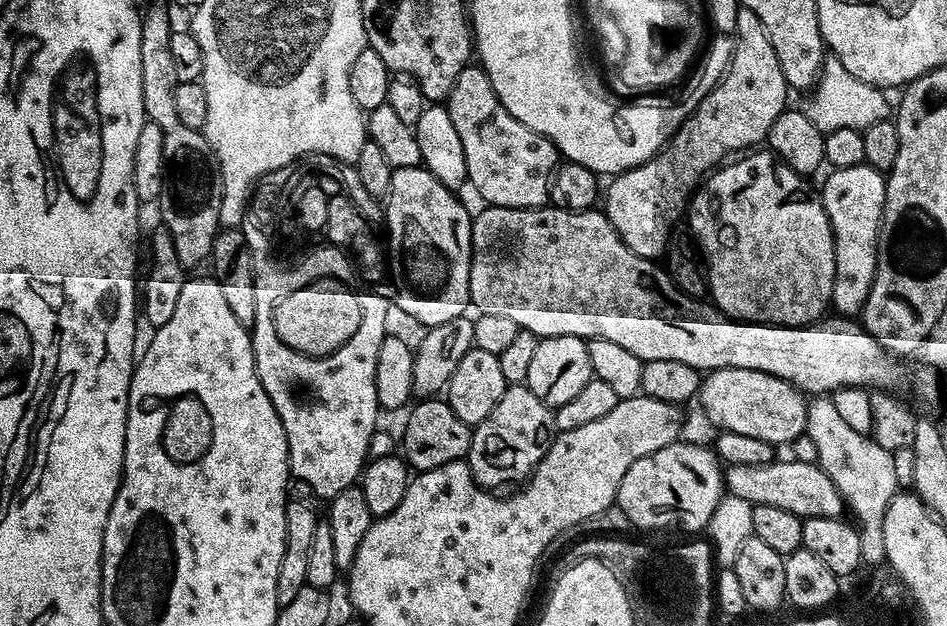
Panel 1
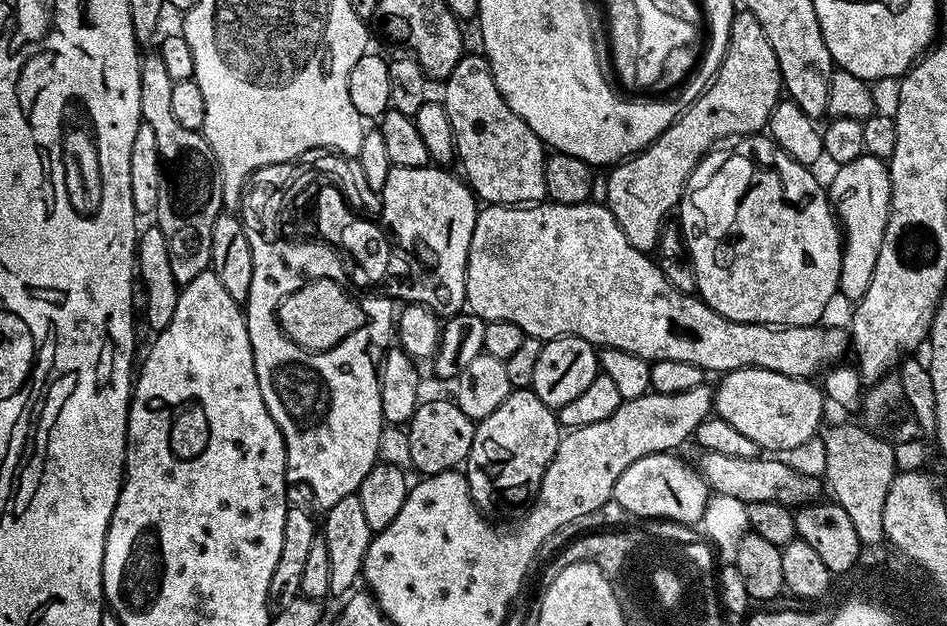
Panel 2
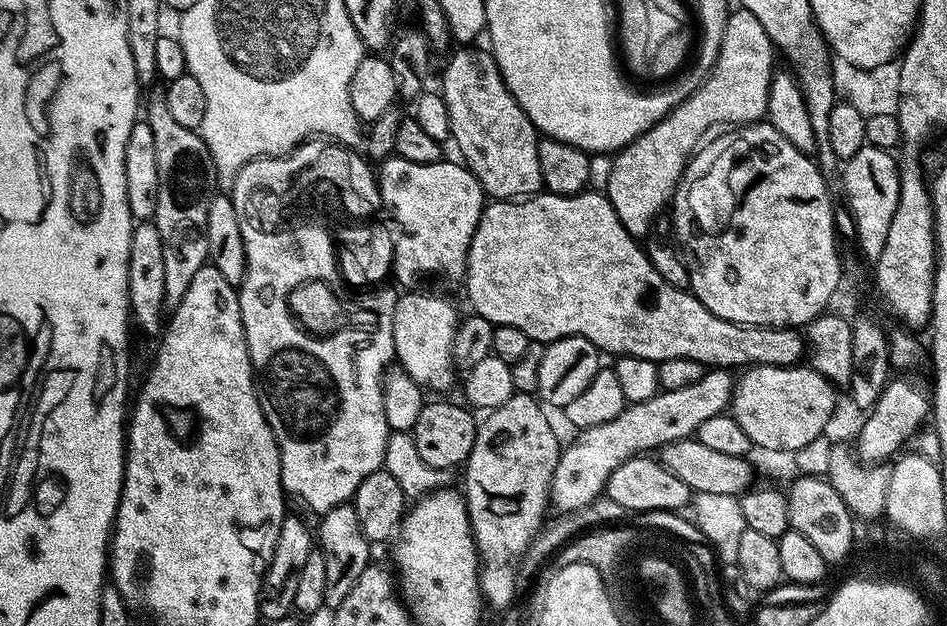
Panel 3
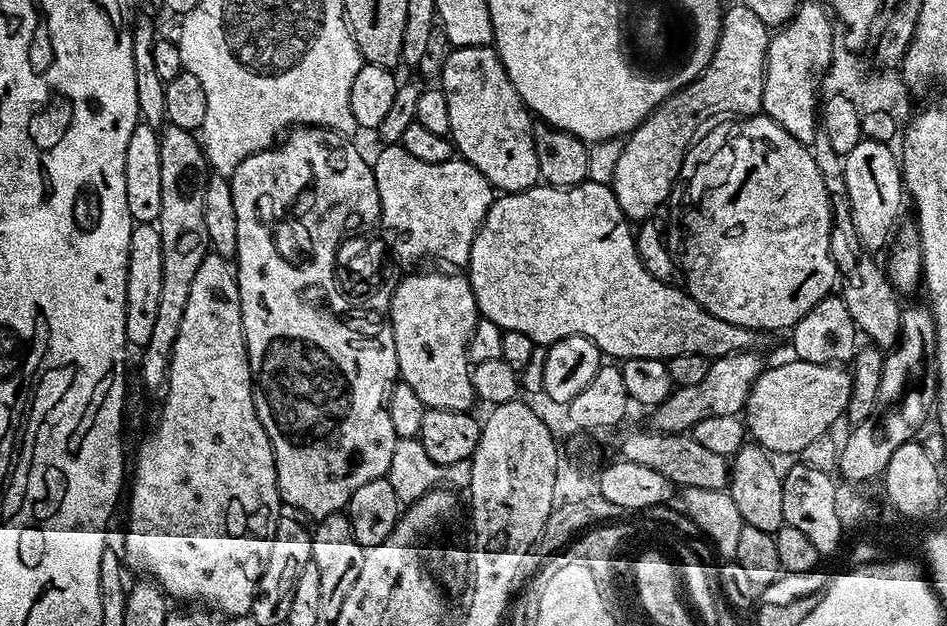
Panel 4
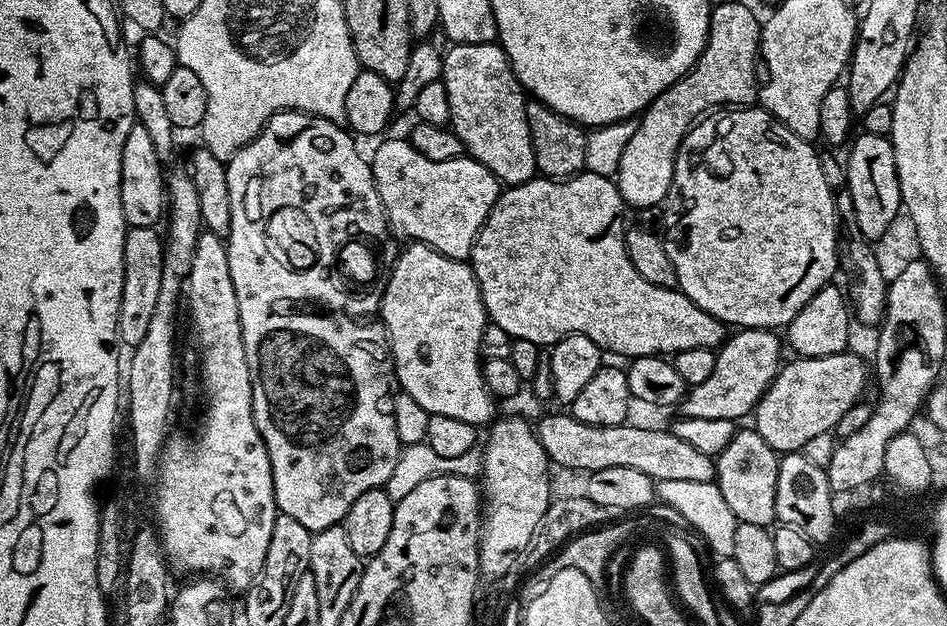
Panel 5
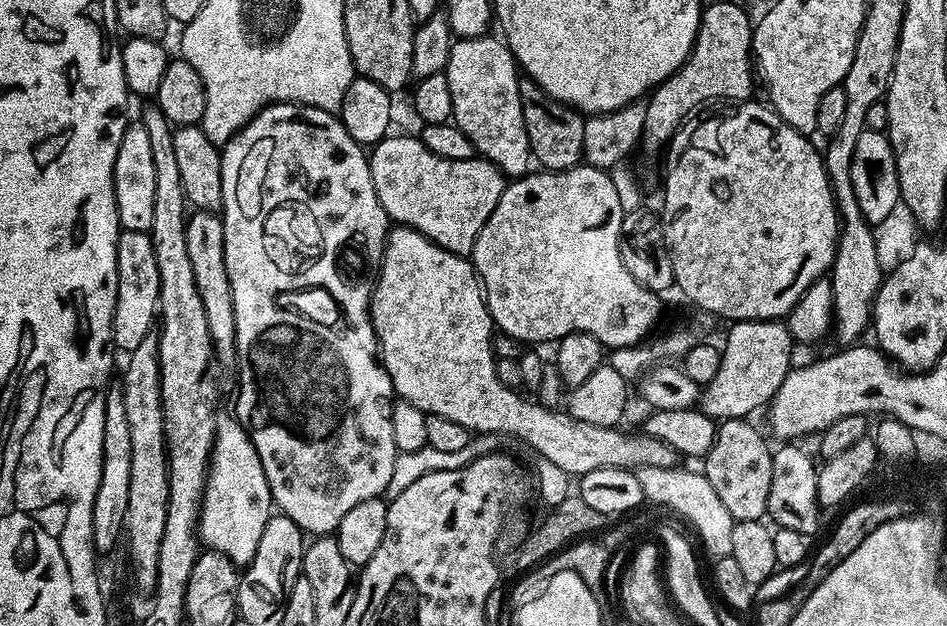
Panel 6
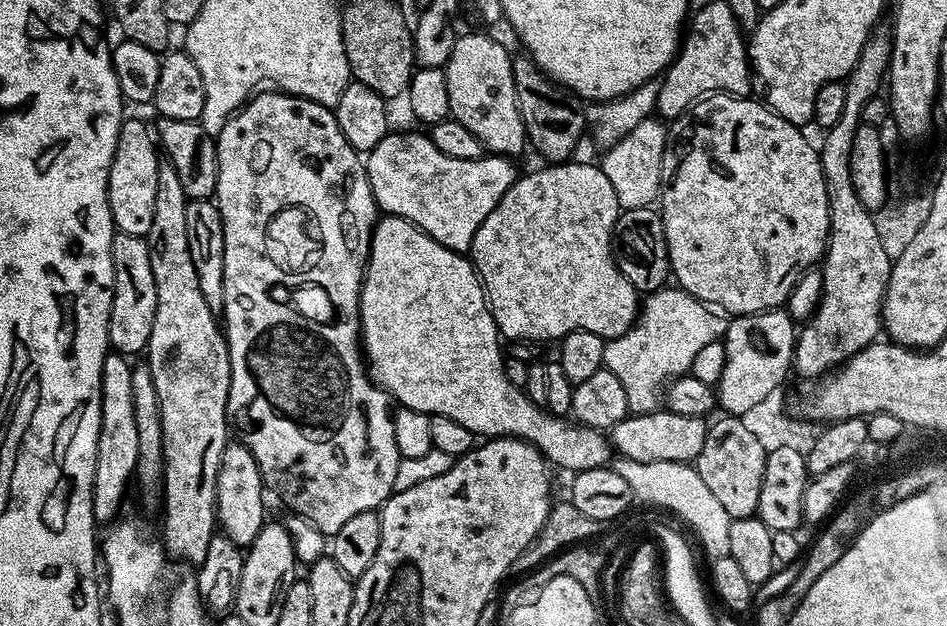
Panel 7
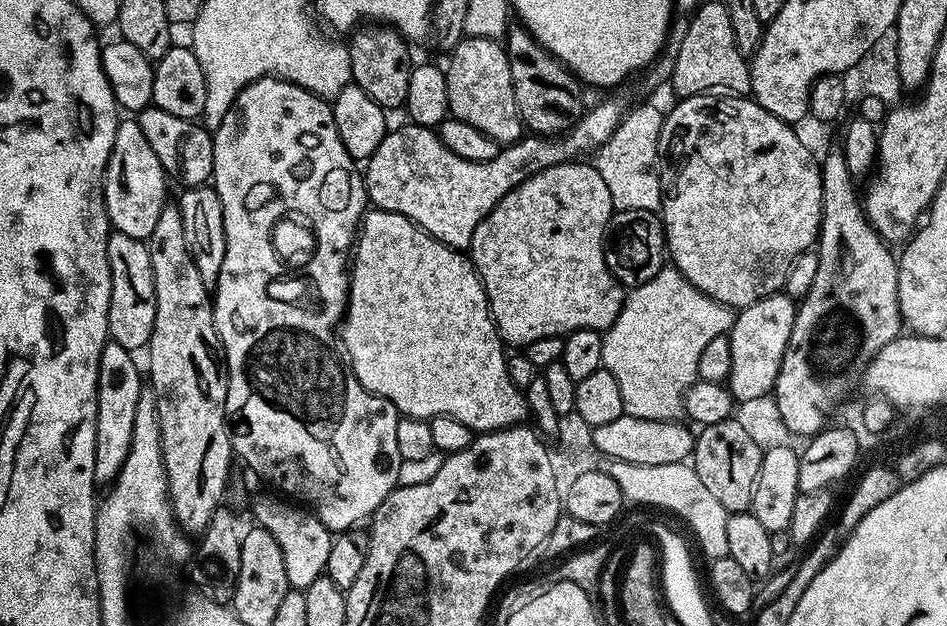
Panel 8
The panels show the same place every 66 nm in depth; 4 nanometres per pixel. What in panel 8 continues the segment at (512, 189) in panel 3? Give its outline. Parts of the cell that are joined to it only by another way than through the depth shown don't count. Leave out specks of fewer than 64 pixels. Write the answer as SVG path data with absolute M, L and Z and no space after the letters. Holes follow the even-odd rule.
M465 36L447 60L448 110L455 119L470 122L470 126L482 130L482 134L494 138L501 146L515 144L525 135L524 122L514 98L514 82L510 82L510 62L501 41Z

